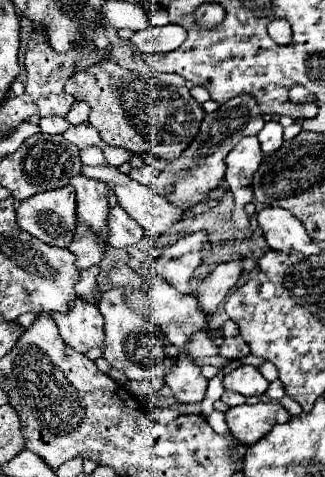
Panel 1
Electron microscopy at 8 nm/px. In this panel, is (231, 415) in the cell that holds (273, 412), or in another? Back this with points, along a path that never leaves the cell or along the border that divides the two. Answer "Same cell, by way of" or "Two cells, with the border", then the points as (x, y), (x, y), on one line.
Same cell, by way of (240, 411)

